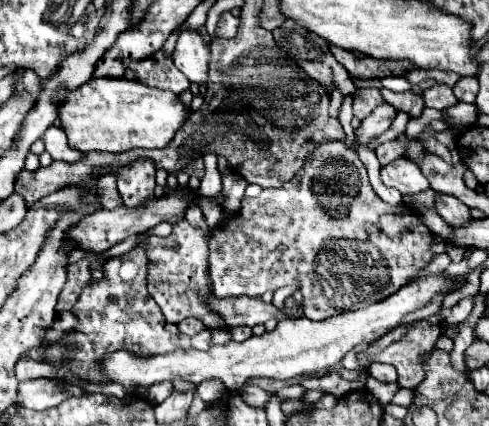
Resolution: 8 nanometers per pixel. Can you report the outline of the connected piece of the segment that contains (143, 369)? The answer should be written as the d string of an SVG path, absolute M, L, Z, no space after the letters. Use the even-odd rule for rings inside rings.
M430 274L420 280L414 280L412 284L402 286L396 294L388 296L382 302L370 304L366 308L348 310L342 314L336 314L326 320L282 320L276 330L264 332L262 336L252 336L244 342L228 342L224 346L212 346L206 352L198 352L194 348L190 350L176 350L166 355L156 355L152 358L134 356L130 352L114 352L102 362L102 372L112 378L112 382L124 384L128 390L130 386L148 388L154 383L162 381L174 381L175 379L188 380L192 384L200 384L206 378L218 378L226 384L228 390L240 390L242 384L246 384L248 378L276 378L276 380L290 380L296 376L306 376L314 372L328 372L332 366L336 366L342 356L352 350L354 346L370 340L378 340L380 336L388 334L400 324L402 314L414 312L418 308L424 308L430 298L438 292L446 292L452 284L450 276L444 274Z

